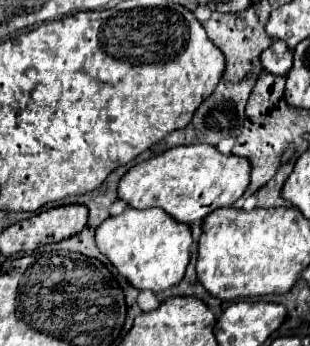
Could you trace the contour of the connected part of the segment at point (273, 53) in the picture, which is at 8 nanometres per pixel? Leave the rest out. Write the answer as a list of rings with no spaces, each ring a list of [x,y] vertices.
[[[276,39],[264,53],[262,53],[262,67],[274,75],[286,75],[294,65],[294,51]]]

